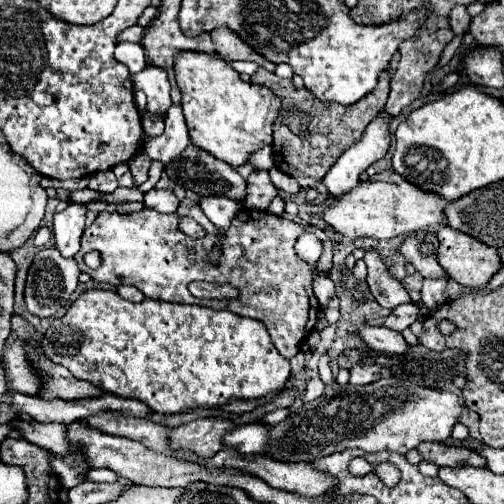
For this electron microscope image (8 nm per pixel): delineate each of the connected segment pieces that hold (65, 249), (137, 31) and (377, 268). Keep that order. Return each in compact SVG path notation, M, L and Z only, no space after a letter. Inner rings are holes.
M71 202L63 212L55 214L53 220L53 236L57 242L57 250L73 258L79 252L79 238L85 228L85 216L87 216L87 204Z
M135 24L135 26L125 28L123 32L119 32L117 40L119 40L119 42L139 42L139 40L141 40L141 34L143 34L143 28Z
M369 248L365 252L365 264L369 268L369 274L367 274L367 286L369 286L369 292L373 294L373 298L383 306L383 308L389 308L393 310L395 306L399 304L405 304L405 302L411 302L411 296L407 294L407 290L403 288L403 284L399 280L395 280L389 272L387 272L387 266L383 264L383 258L377 250Z

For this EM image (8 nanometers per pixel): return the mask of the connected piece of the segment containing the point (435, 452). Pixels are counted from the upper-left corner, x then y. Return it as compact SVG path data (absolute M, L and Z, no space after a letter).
M423 442L417 446L417 450L421 452L423 460L435 462L437 466L487 466L487 460L483 456L479 456L479 452L465 448L465 446L449 446L443 442Z

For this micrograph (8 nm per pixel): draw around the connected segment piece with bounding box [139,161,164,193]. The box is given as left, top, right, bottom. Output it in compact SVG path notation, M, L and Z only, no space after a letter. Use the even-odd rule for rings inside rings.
M153 161L151 166L152 167L149 171L148 180L139 187L140 191L143 193L148 192L149 190L155 187L156 183L159 181L161 174L164 170L164 165L159 164L159 162L157 161Z

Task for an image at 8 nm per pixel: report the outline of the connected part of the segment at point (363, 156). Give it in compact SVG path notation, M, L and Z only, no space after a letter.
M377 116L365 130L363 138L357 144L353 144L327 172L323 182L335 198L351 192L361 182L359 180L361 172L365 172L375 160L387 154L389 150L387 124L389 120Z

